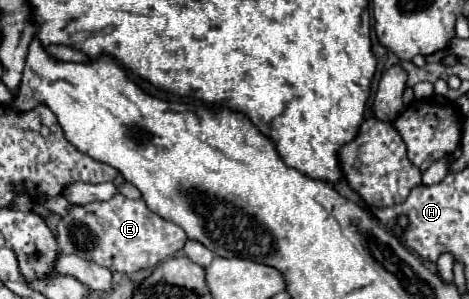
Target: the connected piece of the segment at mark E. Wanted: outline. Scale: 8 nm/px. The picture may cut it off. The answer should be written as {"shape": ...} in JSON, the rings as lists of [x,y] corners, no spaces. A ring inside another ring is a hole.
{"shape":[[[121,193],[109,201],[75,205],[57,225],[57,243],[63,253],[75,253],[83,259],[95,261],[101,267],[107,267],[109,271],[121,273],[135,273],[139,269],[155,267],[181,251],[185,241],[187,235],[179,225],[149,211],[143,199],[133,201]]]}

